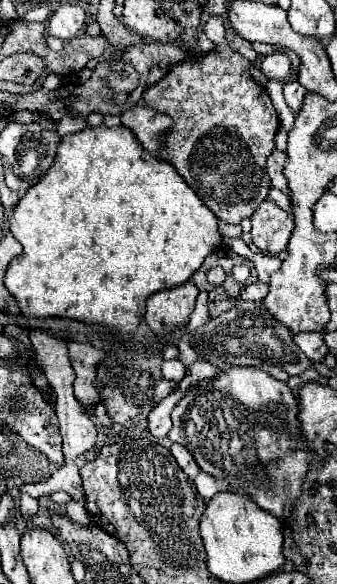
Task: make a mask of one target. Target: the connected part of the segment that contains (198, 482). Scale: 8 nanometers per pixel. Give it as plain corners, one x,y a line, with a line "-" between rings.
200,473
196,479
194,479
194,485
198,489
198,493
208,501
212,495
216,495
218,491
230,491
230,485
226,485
226,481
218,481
206,473

